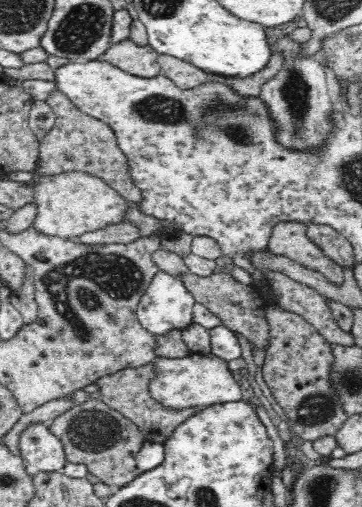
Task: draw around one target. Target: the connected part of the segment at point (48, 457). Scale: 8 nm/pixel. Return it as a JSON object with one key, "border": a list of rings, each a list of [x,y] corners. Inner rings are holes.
{"border":[[[30,422],[20,433],[18,439],[19,455],[26,459],[28,465],[36,467],[40,472],[62,471],[67,464],[66,450],[61,440],[50,430],[50,423]]]}

